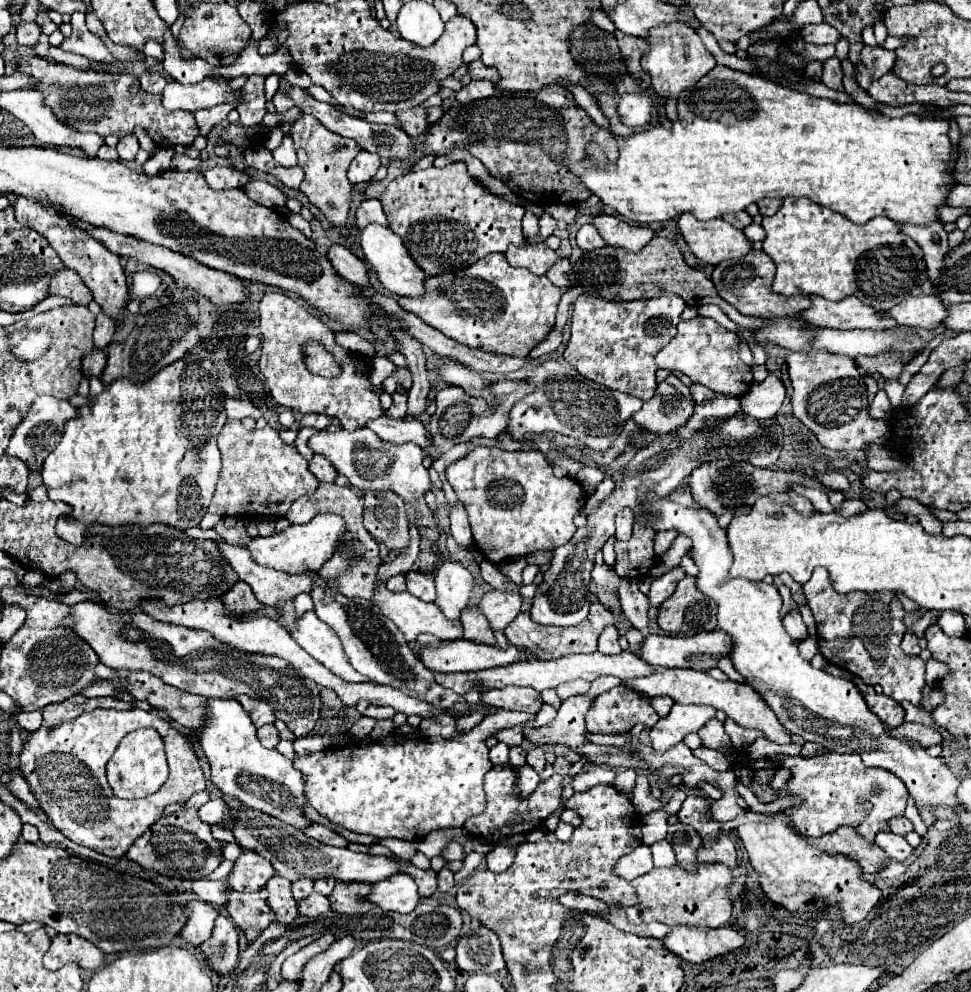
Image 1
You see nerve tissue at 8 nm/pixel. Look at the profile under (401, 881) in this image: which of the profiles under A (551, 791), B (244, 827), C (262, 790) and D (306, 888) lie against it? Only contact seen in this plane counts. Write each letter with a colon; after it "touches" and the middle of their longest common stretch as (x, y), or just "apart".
A: apart
B: touches (385, 879)
C: apart
D: apart

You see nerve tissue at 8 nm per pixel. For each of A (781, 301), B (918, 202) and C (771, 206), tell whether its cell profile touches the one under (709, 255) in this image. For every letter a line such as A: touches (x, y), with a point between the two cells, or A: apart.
A: touches (733, 258)
B: touches (696, 217)
C: apart

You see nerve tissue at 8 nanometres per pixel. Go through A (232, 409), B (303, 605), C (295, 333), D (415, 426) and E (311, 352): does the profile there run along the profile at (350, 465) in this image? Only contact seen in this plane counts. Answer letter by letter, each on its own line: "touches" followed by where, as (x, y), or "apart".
A: apart
B: apart
C: touches (351, 430)
D: touches (396, 443)
E: apart

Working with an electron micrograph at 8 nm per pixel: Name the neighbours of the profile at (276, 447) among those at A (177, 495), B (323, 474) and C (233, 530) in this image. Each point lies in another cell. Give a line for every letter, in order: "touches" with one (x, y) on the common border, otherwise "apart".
A: touches (221, 464)
B: touches (312, 473)
C: touches (234, 516)

